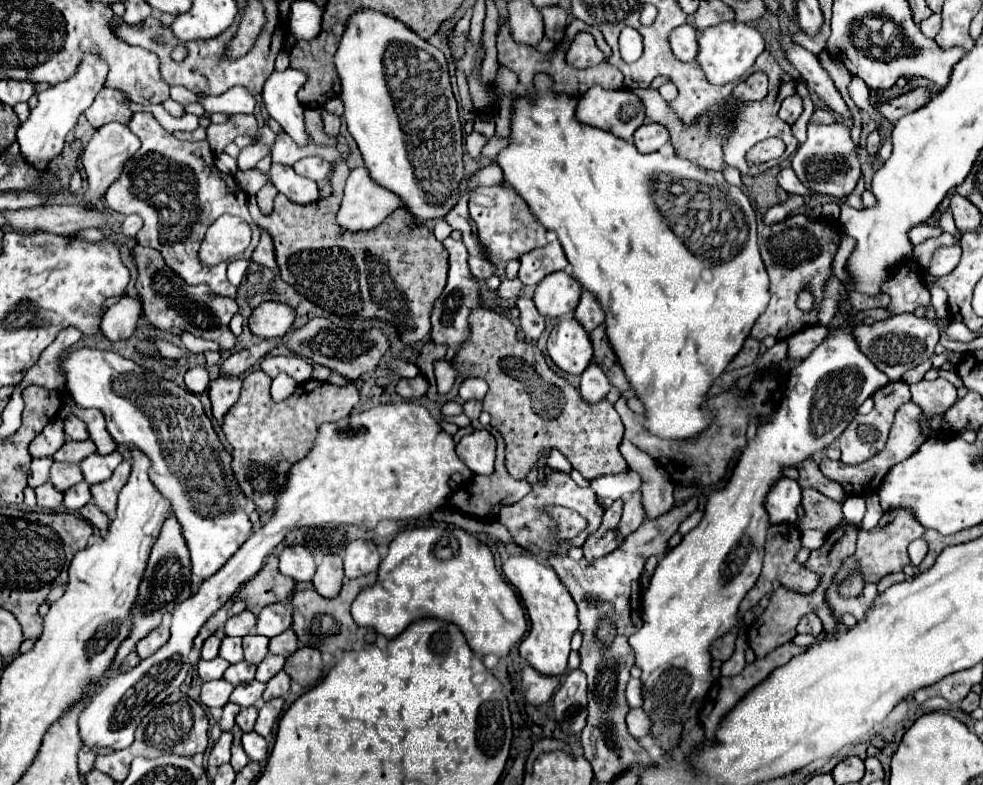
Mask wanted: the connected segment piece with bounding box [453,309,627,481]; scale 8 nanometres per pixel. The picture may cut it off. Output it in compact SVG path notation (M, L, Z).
M475 309L469 317L471 335L465 345L457 351L453 359L453 367L457 369L459 377L483 377L489 385L489 393L485 397L485 411L491 415L491 425L501 431L506 445L505 465L507 471L519 479L529 473L531 467L537 465L539 451L543 449L559 449L587 481L601 477L601 475L615 475L627 471L627 463L619 453L619 443L623 441L623 423L609 401L599 401L589 405L581 399L579 391L569 385L565 379L557 377L545 363L543 353L537 345L517 339L517 327L505 317L489 309Z

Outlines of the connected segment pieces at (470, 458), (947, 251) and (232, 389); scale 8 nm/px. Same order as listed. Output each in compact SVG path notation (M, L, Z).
M485 429L473 431L471 435L461 437L457 455L475 475L491 475L496 458L495 437Z
M949 245L949 247L941 247L937 249L937 253L933 255L933 263L929 263L929 275L931 277L943 277L947 275L953 265L959 263L961 257L961 247L959 245Z
M219 375L209 383L209 397L213 403L213 417L221 423L223 415L229 411L229 407L237 401L241 391L241 379L239 377L225 377Z

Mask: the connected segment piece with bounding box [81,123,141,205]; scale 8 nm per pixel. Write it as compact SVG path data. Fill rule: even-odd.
M109 123L109 125L103 125L101 129L95 131L95 135L91 137L91 141L85 147L83 157L81 157L83 167L87 171L87 181L89 181L89 189L83 195L83 203L85 205L97 203L105 195L107 187L121 175L123 163L135 155L135 151L139 149L139 145L141 145L139 139L123 123Z

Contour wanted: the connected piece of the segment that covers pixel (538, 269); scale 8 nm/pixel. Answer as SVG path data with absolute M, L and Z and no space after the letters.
M551 241L545 247L537 247L525 253L519 263L519 279L523 285L537 285L545 275L553 271L563 271L569 265L559 241Z

